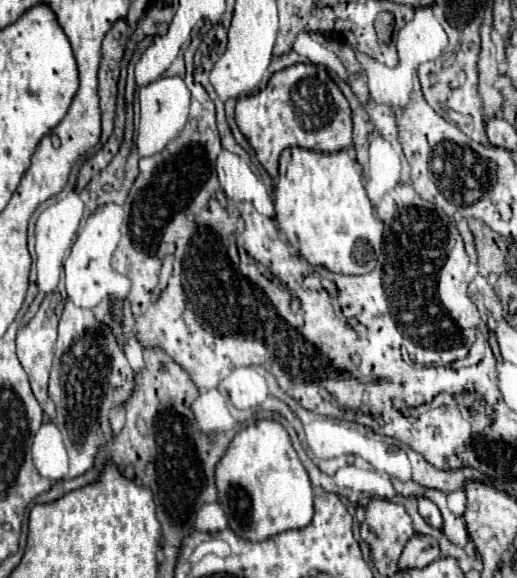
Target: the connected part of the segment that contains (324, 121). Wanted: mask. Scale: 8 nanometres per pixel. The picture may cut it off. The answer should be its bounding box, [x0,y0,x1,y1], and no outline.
[235,63,353,179]

